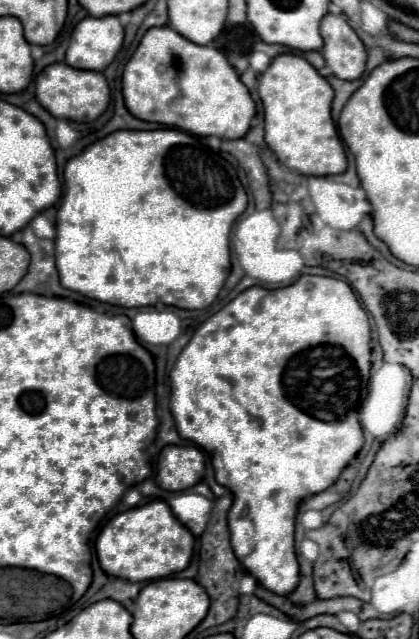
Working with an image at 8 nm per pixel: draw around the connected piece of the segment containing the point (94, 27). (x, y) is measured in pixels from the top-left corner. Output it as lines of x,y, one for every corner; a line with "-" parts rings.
116,15
86,17
72,31
66,63
76,69
104,71
114,61
122,41
124,29

